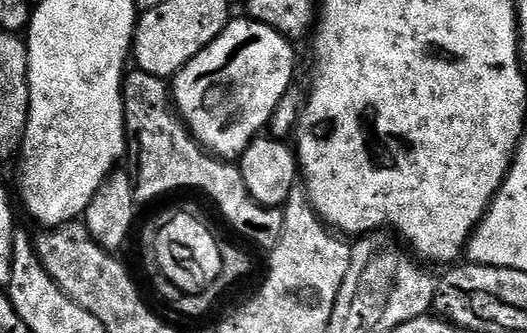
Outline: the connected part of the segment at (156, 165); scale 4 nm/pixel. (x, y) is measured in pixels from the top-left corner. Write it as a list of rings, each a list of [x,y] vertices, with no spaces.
[[[134,68],[122,80],[122,107],[126,113],[128,163],[134,179],[134,201],[150,202],[173,190],[203,190],[218,205],[226,222],[238,234],[251,238],[266,252],[282,238],[282,210],[255,202],[244,184],[241,169],[199,146],[176,113],[172,90],[163,79]]]

